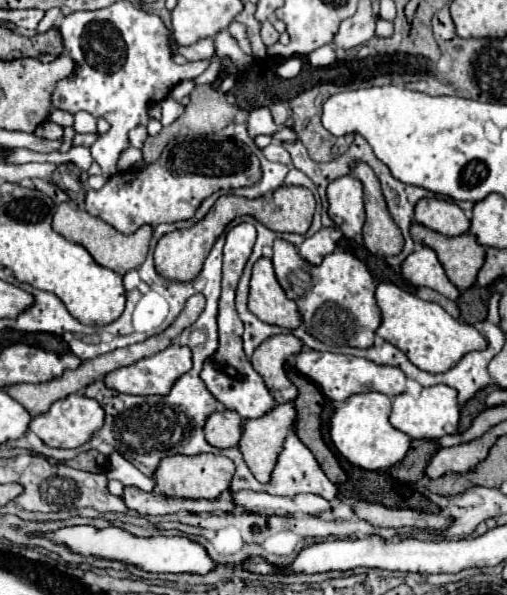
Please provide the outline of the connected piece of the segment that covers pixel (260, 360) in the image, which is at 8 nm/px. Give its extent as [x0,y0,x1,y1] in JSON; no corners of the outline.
[251,334,303,384]

